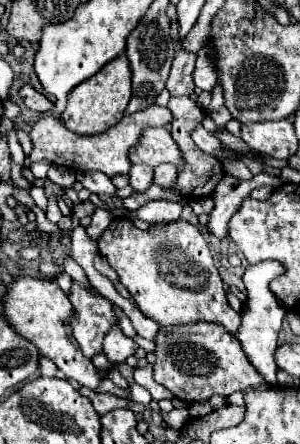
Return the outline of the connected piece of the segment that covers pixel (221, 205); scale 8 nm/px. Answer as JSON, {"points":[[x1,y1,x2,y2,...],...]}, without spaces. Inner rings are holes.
{"points":[[262,172,250,180,240,180,236,176,224,176,224,180,216,186,212,192,214,210,210,212,208,230,216,234,218,238,224,238,228,234,228,220,232,218,234,210,240,208,244,198,260,186,270,186,273,189,282,185,280,177]]}

